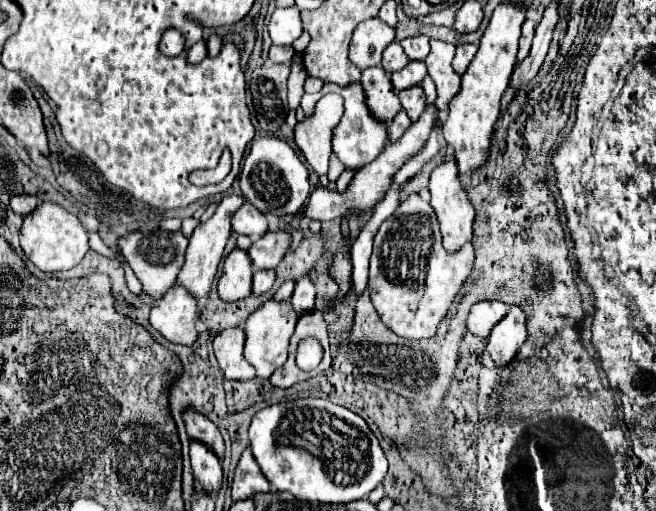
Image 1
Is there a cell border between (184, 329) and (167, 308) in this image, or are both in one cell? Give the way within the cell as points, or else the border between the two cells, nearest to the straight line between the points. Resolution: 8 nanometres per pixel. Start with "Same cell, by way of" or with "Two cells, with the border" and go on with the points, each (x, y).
Same cell, by way of (174, 320)

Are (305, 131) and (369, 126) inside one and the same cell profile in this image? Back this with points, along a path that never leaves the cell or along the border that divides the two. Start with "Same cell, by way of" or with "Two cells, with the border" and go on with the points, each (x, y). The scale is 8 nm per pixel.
Two cells, with the border (306, 116), (312, 115), (314, 106), (321, 97), (333, 93), (343, 97), (345, 112), (339, 124), (333, 129), (333, 154)

